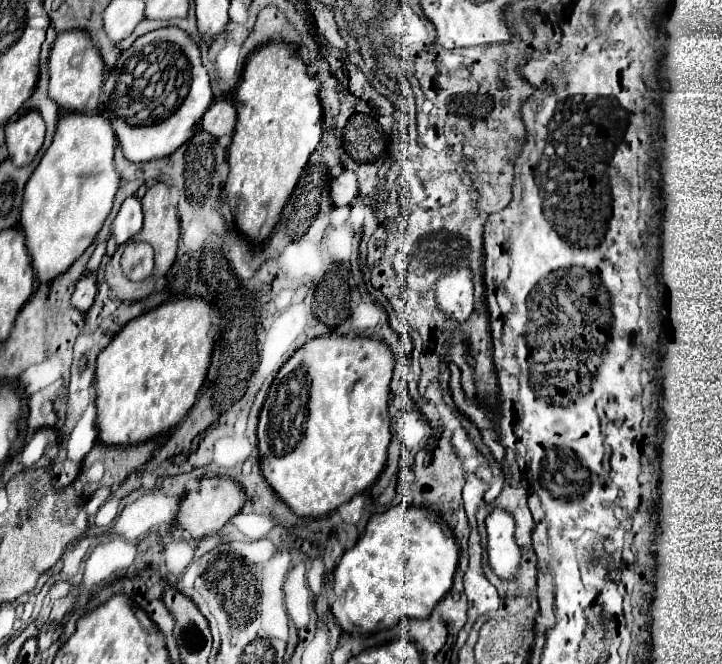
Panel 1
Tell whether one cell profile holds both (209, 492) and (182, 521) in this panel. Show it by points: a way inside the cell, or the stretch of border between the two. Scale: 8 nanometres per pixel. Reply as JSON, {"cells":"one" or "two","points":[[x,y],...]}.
{"cells":"one","points":[[198,511]]}

